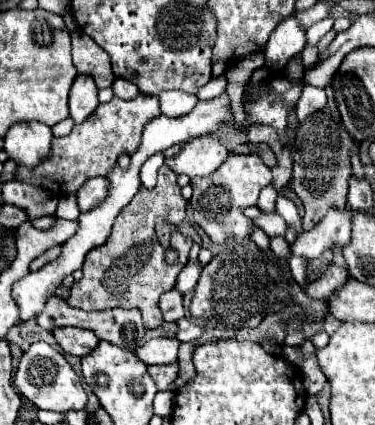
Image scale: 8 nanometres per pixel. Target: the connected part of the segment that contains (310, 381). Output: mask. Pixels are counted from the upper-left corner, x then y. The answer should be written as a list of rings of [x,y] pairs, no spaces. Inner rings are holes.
[[[302,341],[300,347],[306,351],[306,359],[302,363],[302,383],[306,393],[310,395],[318,395],[324,385],[326,385],[326,375],[322,373],[322,369],[318,367],[318,359],[314,359],[314,345],[312,341]]]

